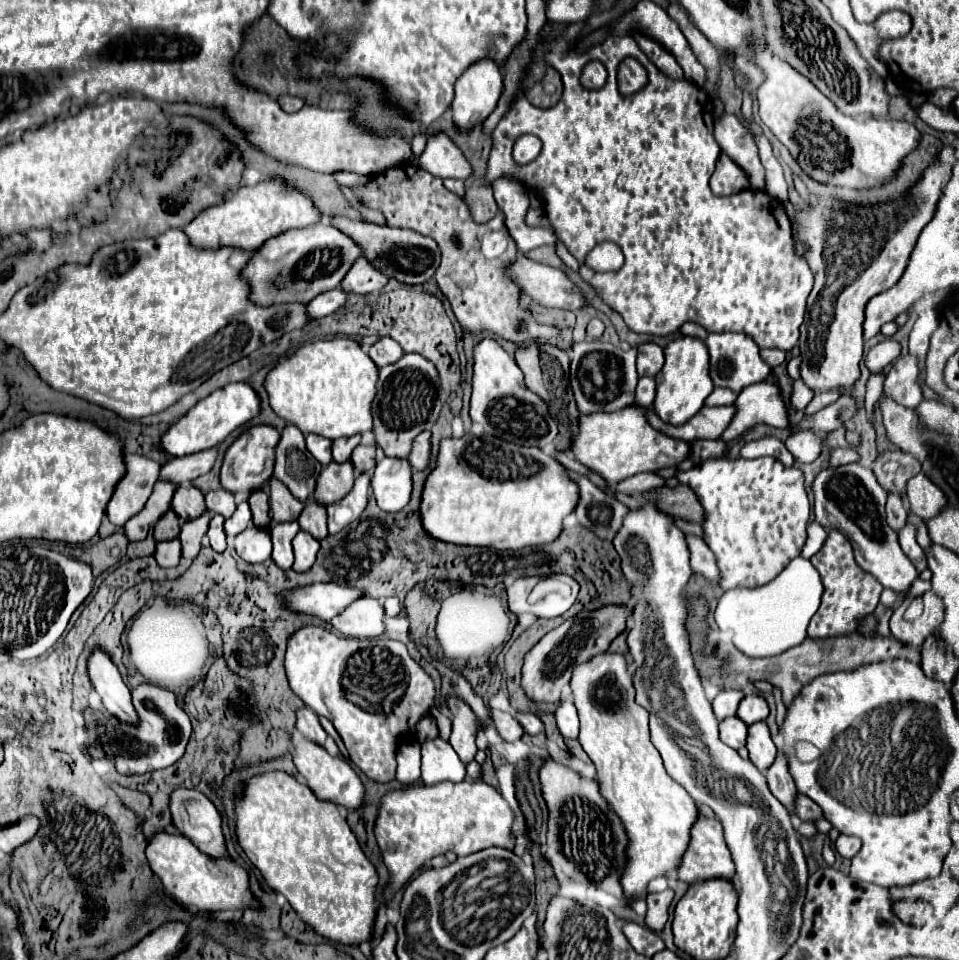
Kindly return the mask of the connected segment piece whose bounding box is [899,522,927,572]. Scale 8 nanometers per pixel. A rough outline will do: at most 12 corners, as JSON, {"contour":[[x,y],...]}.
{"contour":[[915,526],[899,530],[899,544],[917,572],[927,568],[923,548],[915,540]]}

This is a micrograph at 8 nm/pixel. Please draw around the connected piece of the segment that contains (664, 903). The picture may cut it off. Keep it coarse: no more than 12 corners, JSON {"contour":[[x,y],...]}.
{"contour":[[673,890],[647,896],[645,924],[661,932]]}

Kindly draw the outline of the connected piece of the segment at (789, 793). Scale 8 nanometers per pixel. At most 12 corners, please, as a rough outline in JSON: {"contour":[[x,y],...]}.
{"contour":[[779,752],[765,778],[775,798],[793,814],[797,788]]}

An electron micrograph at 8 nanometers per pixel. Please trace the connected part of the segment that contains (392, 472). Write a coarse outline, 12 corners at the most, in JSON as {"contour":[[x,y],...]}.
{"contour":[[383,458],[371,490],[383,512],[405,508],[411,466]]}

